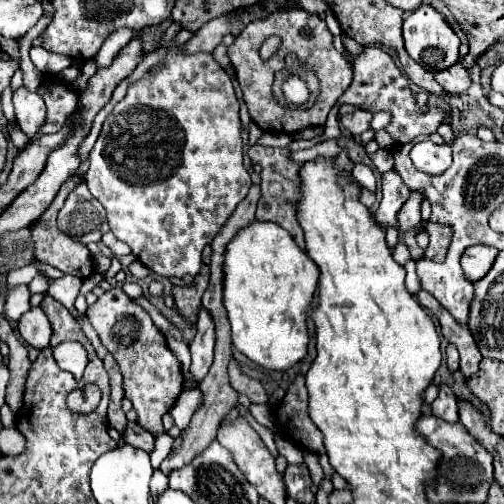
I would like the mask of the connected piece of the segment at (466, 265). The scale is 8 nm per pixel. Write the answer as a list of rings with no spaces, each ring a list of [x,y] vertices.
[[[488,245],[468,247],[462,255],[462,269],[464,269],[466,277],[472,281],[482,279],[482,275],[486,275],[488,269],[492,267],[496,255],[498,255],[498,249],[488,247]]]

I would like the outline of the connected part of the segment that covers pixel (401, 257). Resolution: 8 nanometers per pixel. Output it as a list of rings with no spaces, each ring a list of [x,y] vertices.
[[[398,241],[398,243],[396,243],[396,247],[392,249],[392,257],[394,257],[394,261],[396,261],[396,263],[404,265],[404,263],[410,259],[410,251],[408,251],[408,247],[406,247],[402,241]]]

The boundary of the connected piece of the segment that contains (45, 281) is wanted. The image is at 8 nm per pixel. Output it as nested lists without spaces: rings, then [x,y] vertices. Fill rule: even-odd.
[[[42,271],[30,283],[30,291],[32,293],[46,293],[48,287],[50,287],[50,277],[46,273],[42,273]]]

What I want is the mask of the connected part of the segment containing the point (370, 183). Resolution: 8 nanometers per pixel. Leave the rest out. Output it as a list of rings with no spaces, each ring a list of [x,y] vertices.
[[[358,163],[358,165],[354,165],[352,175],[354,175],[354,177],[362,183],[362,187],[366,187],[370,193],[376,193],[376,179],[374,179],[374,173],[370,171],[370,167]]]

